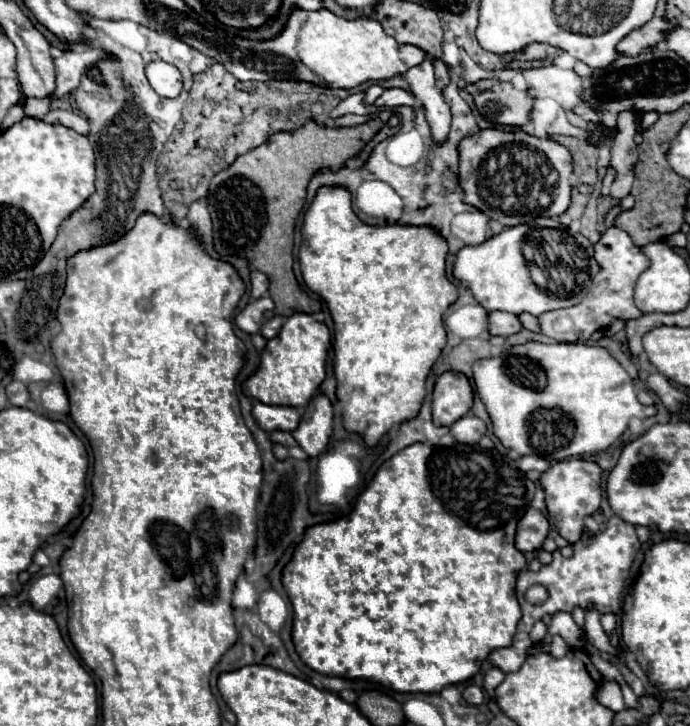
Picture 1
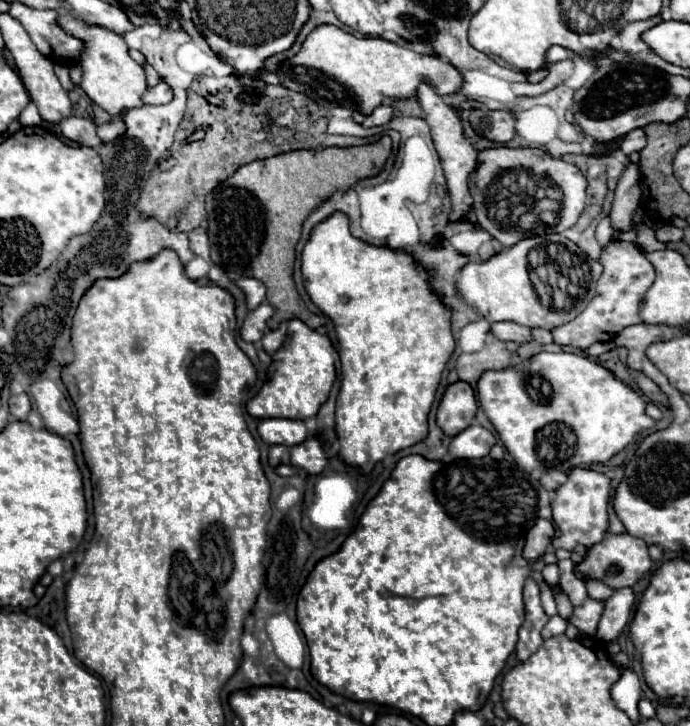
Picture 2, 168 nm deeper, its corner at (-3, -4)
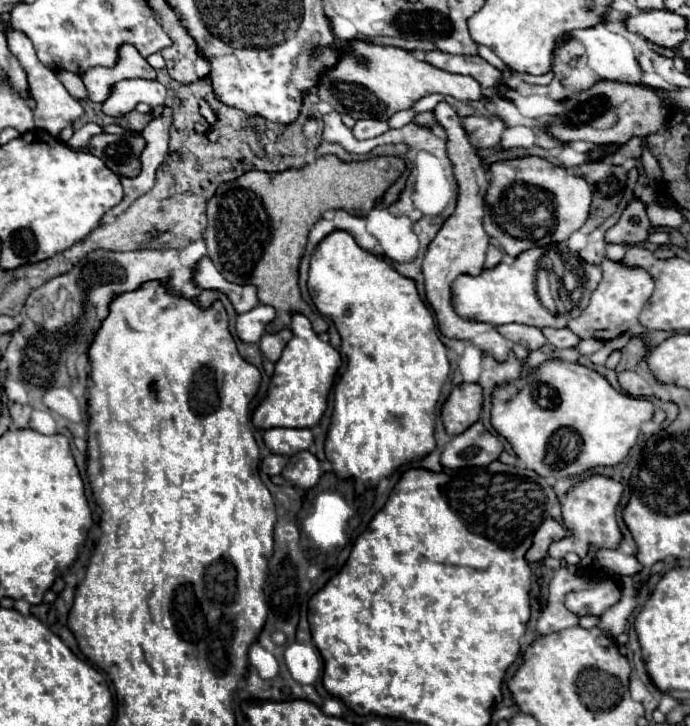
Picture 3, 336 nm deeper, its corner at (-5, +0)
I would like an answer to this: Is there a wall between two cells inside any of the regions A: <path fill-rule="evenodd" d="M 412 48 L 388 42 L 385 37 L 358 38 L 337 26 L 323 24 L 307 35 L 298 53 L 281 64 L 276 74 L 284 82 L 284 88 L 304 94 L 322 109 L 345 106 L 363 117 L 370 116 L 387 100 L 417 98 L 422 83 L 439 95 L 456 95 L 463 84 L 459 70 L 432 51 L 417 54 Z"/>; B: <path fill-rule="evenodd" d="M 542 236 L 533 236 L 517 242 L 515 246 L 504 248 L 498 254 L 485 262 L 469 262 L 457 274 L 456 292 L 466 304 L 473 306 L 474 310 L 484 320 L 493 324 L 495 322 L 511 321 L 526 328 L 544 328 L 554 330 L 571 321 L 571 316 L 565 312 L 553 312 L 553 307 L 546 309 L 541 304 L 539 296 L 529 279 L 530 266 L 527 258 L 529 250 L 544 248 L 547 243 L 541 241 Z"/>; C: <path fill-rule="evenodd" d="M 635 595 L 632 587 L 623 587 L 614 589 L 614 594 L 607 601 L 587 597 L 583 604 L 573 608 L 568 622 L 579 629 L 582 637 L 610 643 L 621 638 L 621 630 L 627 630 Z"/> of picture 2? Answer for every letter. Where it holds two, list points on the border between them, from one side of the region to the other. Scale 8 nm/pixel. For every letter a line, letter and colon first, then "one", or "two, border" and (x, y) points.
A: one
B: one
C: two, border (606, 601), (596, 626), (595, 637)

